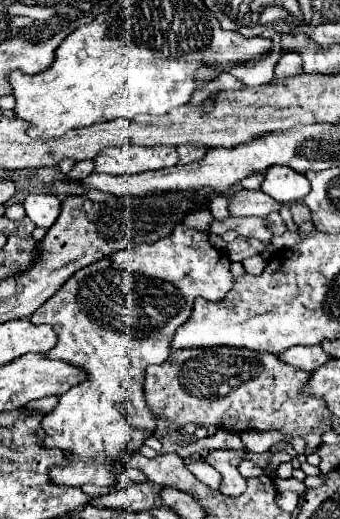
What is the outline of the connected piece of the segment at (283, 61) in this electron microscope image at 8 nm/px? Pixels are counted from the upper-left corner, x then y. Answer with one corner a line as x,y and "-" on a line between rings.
288,52
282,54
276,68
274,68
274,76
276,78
288,78
288,76
296,76
296,74
304,74
302,70
302,58
296,52

